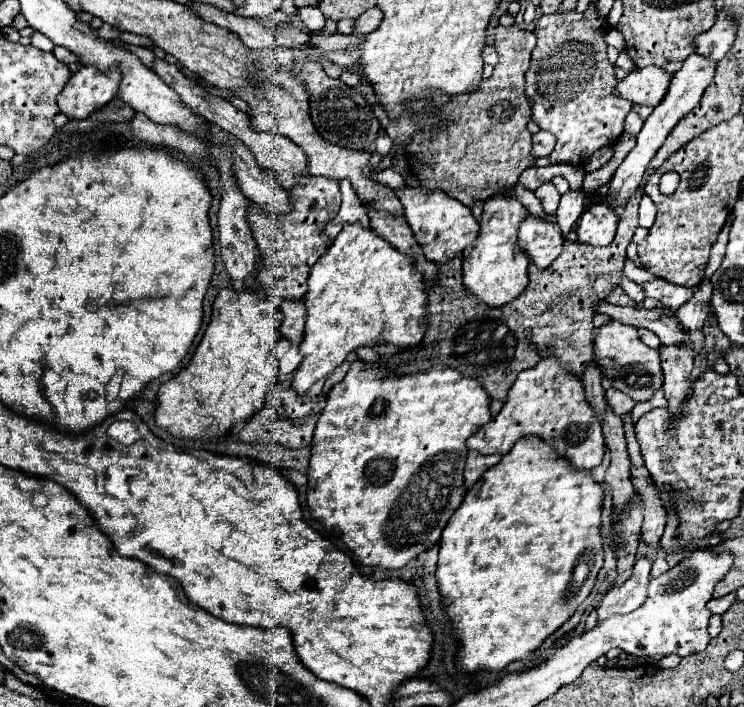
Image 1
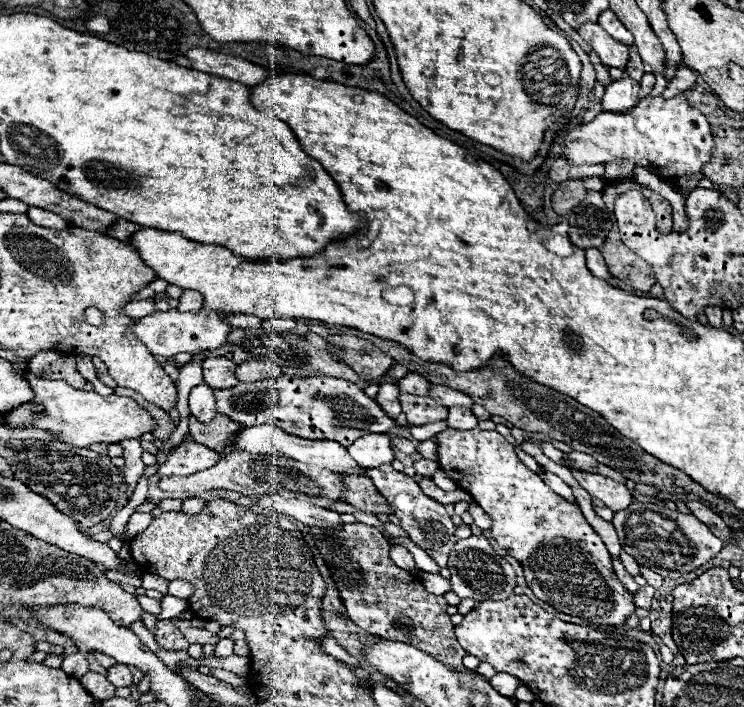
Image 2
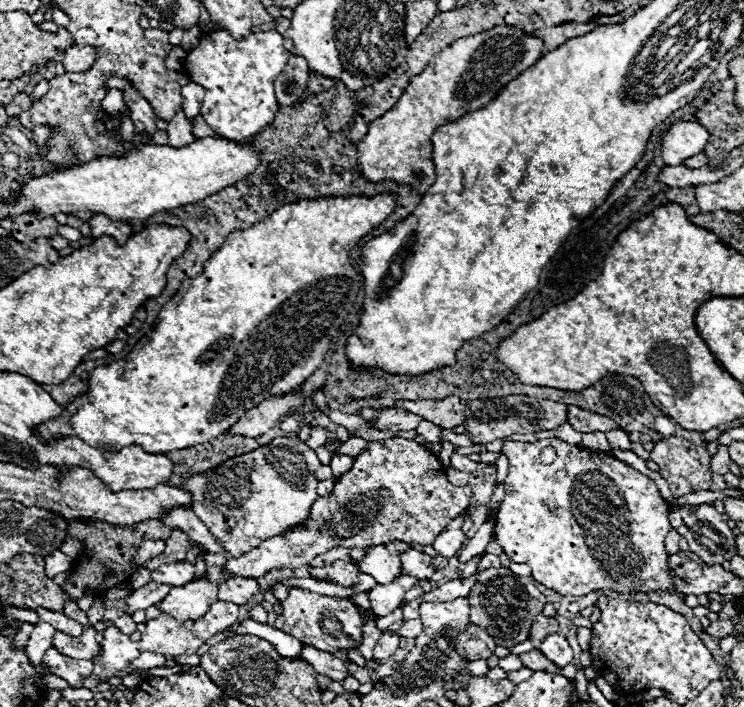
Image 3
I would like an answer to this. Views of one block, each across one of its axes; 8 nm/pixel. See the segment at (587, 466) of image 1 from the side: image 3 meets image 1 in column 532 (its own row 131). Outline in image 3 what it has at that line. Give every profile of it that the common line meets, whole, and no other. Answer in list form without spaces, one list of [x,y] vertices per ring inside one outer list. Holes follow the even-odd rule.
[[[500,26],[500,28],[492,28],[488,32],[480,32],[476,36],[466,36],[456,40],[454,44],[450,44],[448,48],[444,48],[444,52],[438,52],[428,68],[424,68],[424,72],[420,72],[418,76],[414,76],[404,92],[404,96],[400,96],[398,104],[394,104],[394,108],[390,108],[384,116],[376,118],[370,126],[366,136],[358,142],[358,168],[362,178],[366,178],[368,182],[380,182],[380,180],[394,180],[398,184],[408,184],[412,186],[412,190],[424,194],[432,184],[434,184],[434,164],[430,160],[432,156],[432,134],[438,126],[454,122],[458,118],[462,118],[464,114],[484,108],[496,94],[498,90],[502,90],[502,86],[506,86],[508,82],[512,82],[516,76],[520,76],[526,68],[530,68],[538,58],[540,58],[540,48],[542,42],[538,38],[532,38],[528,34],[522,34],[516,28],[508,28],[508,26]]]

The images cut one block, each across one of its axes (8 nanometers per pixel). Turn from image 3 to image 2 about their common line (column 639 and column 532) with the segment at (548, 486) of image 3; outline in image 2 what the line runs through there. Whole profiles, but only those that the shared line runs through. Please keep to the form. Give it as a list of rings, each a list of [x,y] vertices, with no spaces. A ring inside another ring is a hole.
[[[446,428],[444,432],[440,432],[440,436],[434,436],[434,442],[438,444],[440,468],[458,484],[458,488],[470,492],[472,500],[484,508],[484,512],[492,520],[492,538],[500,544],[500,548],[504,548],[522,564],[528,586],[542,602],[554,606],[558,612],[578,618],[590,618],[596,624],[624,624],[624,620],[636,610],[632,592],[628,592],[616,578],[610,552],[586,522],[578,504],[570,504],[568,500],[552,492],[538,474],[534,474],[520,462],[514,446],[508,444],[506,438],[496,430]]]

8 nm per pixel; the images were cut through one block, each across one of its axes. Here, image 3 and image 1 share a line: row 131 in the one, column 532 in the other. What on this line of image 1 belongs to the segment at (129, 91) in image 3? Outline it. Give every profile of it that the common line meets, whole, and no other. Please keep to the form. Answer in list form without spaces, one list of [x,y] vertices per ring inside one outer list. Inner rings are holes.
[[[540,130],[538,134],[532,136],[532,156],[540,158],[540,156],[548,156],[554,148],[554,136],[550,132]]]

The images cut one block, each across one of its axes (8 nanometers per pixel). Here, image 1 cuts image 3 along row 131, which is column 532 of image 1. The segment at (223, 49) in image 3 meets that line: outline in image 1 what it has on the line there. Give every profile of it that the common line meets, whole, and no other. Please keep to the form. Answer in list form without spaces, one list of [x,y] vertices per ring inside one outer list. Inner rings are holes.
[[[528,214],[518,228],[518,246],[538,268],[548,268],[562,252],[564,236],[556,222]]]

